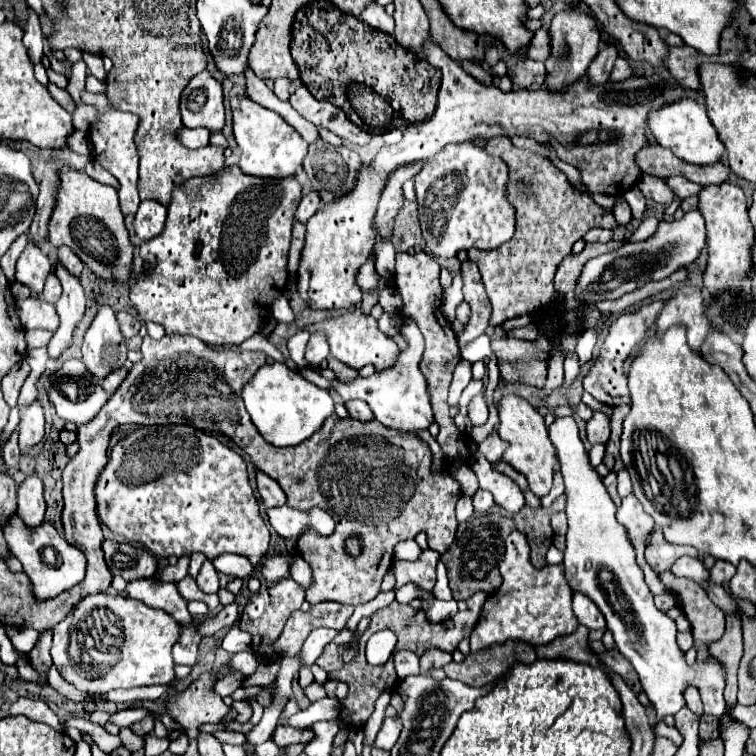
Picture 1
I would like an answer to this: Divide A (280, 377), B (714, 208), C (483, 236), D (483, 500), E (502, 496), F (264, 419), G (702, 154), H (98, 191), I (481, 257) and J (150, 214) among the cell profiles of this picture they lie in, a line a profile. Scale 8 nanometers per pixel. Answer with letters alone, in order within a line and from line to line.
A F
B
C
D
E
G
H
I
J

